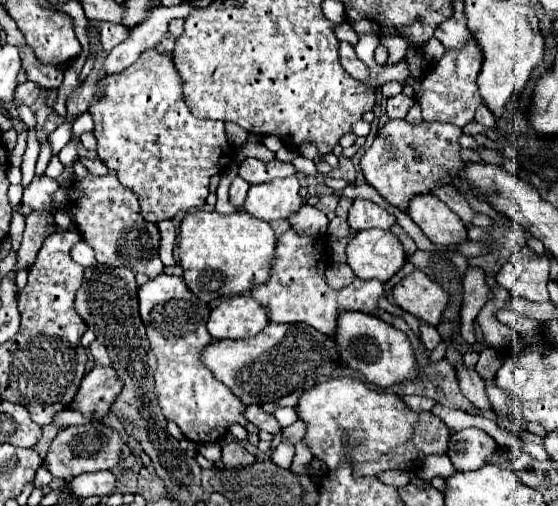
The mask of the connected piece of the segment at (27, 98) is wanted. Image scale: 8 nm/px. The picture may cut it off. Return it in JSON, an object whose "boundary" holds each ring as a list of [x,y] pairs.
{"boundary":[[[28,80],[28,82],[24,82],[24,84],[20,84],[16,88],[16,100],[22,102],[22,104],[26,104],[26,106],[32,106],[38,100],[40,92],[42,92],[42,88],[36,82]]]}

